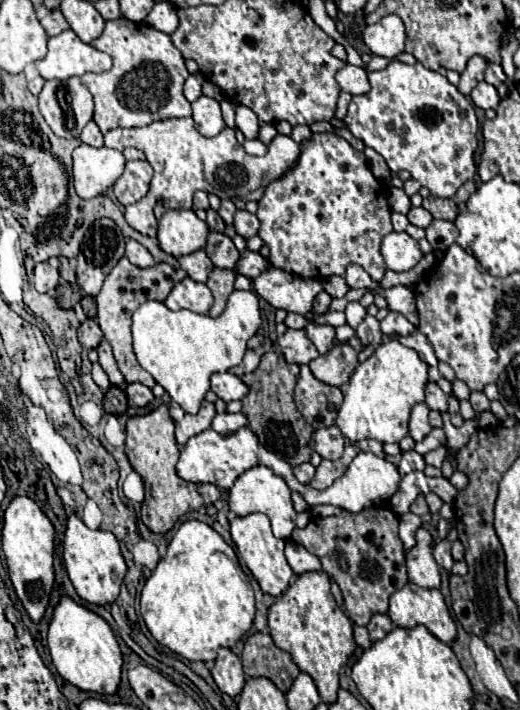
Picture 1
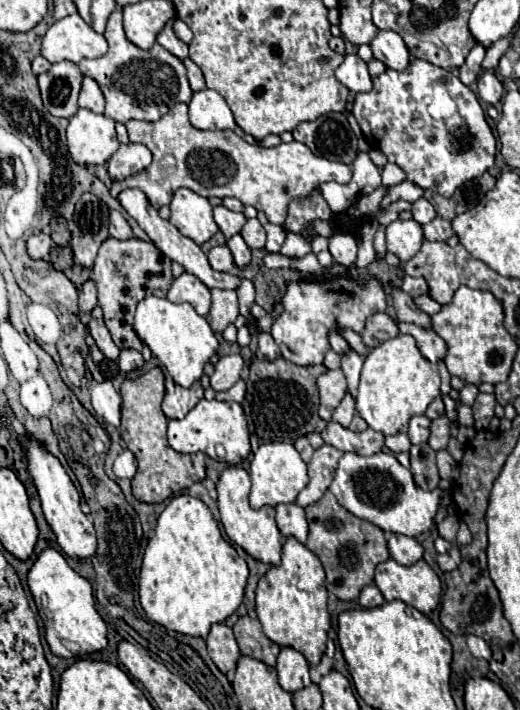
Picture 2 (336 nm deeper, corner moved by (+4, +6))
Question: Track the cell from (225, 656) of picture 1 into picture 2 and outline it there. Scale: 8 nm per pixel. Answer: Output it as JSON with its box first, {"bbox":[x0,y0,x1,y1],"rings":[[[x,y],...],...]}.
{"bbox":[206,624,240,674],"rings":[[[212,624],[210,634],[206,638],[208,644],[208,654],[212,662],[218,666],[222,674],[230,674],[236,670],[236,662],[240,658],[240,650],[236,644],[236,638],[232,634],[232,628],[226,624]]]}

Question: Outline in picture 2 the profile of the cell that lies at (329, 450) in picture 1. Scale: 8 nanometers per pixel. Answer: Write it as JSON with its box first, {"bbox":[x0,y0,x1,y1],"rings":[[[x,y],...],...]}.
{"bbox":[322,422,384,456],"rings":[[[328,422],[322,438],[326,444],[342,452],[356,452],[360,456],[370,456],[384,448],[384,434],[372,428],[366,428],[364,432],[352,432],[348,428],[342,428],[338,422]]]}

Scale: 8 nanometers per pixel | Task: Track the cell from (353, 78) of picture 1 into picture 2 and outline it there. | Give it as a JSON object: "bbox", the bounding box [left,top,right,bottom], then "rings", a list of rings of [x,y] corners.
{"bbox":[336,54,372,92],"rings":[[[346,54],[344,62],[336,68],[336,78],[352,92],[372,90],[372,80],[366,62],[358,54]]]}

